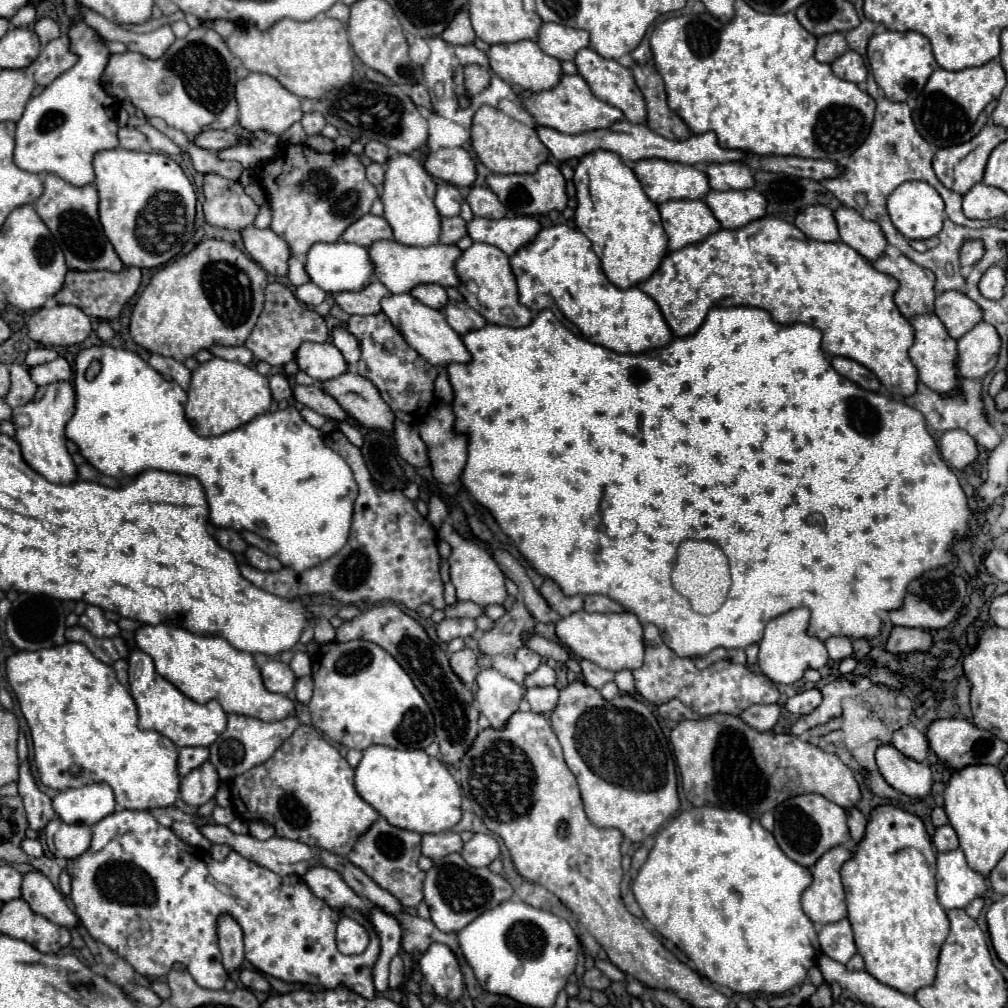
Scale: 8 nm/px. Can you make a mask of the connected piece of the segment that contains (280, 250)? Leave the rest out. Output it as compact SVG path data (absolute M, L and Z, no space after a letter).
M246 227L240 233L244 237L246 251L266 273L276 277L288 275L288 259L292 257L292 251L282 237L270 229L256 227Z

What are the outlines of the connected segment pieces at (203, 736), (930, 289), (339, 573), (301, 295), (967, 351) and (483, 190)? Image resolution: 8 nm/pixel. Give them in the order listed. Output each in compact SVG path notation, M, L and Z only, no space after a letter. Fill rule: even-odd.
M132 649L128 655L128 665L130 665L128 685L130 685L130 695L138 707L138 727L140 729L158 731L158 733L166 735L170 741L174 741L178 747L186 747L186 745L208 747L226 729L226 713L218 701L200 705L200 703L192 701L190 697L182 695L170 681L166 681L164 677L160 677L154 671L154 663L144 651Z
M882 255L874 267L900 283L900 289L894 295L894 301L904 317L916 317L924 313L934 313L934 283L936 277L930 269L924 269L910 261L908 257L900 255L898 259L890 259Z
M342 433L326 437L326 443L344 457L350 465L356 483L358 499L354 503L352 531L346 547L304 573L294 569L280 569L276 573L264 573L250 565L240 565L242 575L260 589L266 589L284 599L296 599L302 595L332 595L342 603L380 603L394 601L408 609L418 609L424 603L444 609L444 585L440 579L440 555L438 555L438 535L432 525L418 513L416 505L404 497L400 491L382 491L372 481L368 467L364 465L362 453L354 447Z
M310 281L310 283L304 283L304 285L300 285L300 287L296 289L296 297L298 297L302 303L306 303L306 305L320 305L320 303L324 301L326 293L324 293L318 285L314 285L314 283Z
M982 321L958 339L958 373L966 379L982 379L998 363L1002 341L994 325Z
M472 187L466 199L476 217L484 219L502 219L506 215L506 207L488 187Z

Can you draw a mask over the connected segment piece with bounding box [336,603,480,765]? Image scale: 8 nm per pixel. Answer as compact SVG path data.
M394 603L376 605L364 611L362 615L354 617L352 621L346 621L342 627L338 627L336 641L346 643L352 639L364 639L384 647L402 665L402 669L412 677L416 689L422 693L424 701L434 713L436 721L434 733L440 745L440 761L444 765L458 763L464 757L464 753L472 747L472 741L476 739L480 713L474 707L474 693L466 689L460 677L456 677L456 673L452 671L448 663L448 653L444 653L442 647L428 637L428 633L416 619L406 615Z

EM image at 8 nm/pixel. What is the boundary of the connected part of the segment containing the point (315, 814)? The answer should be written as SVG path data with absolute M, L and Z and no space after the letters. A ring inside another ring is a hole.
M300 725L280 749L276 749L274 757L264 765L258 765L244 775L238 775L232 781L234 809L244 821L266 821L276 829L278 837L294 839L306 845L328 849L330 853L346 857L360 835L364 835L372 823L380 817L374 807L370 807L354 789L354 769L348 761L310 725Z

